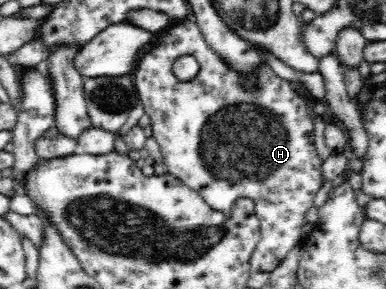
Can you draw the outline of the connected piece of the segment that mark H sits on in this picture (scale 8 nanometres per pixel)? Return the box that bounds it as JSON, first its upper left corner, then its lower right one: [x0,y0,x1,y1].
[132,17,324,272]

